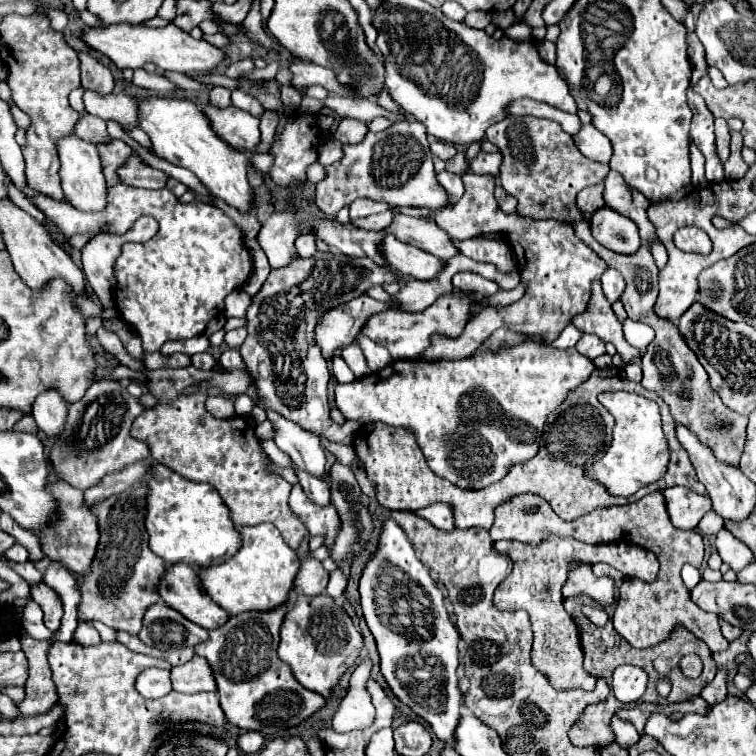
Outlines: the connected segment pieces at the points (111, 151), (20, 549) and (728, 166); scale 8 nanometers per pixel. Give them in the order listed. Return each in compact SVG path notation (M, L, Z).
M109 139L107 143L95 143L95 147L101 157L103 175L107 179L107 185L119 183L119 177L115 171L117 171L117 167L121 167L121 163L125 163L125 159L131 153L131 147L121 139Z
M15 543L11 549L5 551L5 557L9 557L9 561L15 561L15 563L25 563L29 559L29 551L21 543Z
M731 133L731 155L729 155L727 163L725 163L725 177L727 177L727 181L743 179L747 169L749 169L749 165L741 157L741 149L743 149L741 133Z

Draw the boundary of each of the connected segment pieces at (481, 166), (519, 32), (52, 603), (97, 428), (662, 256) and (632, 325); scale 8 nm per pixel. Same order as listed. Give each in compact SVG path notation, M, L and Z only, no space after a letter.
M479 153L473 161L471 161L471 171L477 175L499 175L499 167L503 163L503 155L497 153Z
M517 23L509 29L505 29L505 35L509 35L511 39L517 39L517 41L523 41L525 39L531 39L531 27L529 25L523 25L523 23Z
M43 581L33 585L31 593L35 595L35 603L39 603L43 609L45 627L53 632L57 631L63 616L62 603L59 601L57 593L51 587L47 587Z
M117 381L93 383L81 401L69 405L65 429L53 441L49 451L57 477L75 489L87 491L89 487L101 483L105 475L149 459L147 445L129 435L133 419L143 413L143 409L145 407L139 403L139 399L131 397Z
M663 243L653 245L653 247L651 247L651 253L653 253L653 259L655 259L655 263L657 263L657 269L663 271L665 265L667 265L667 251L665 251Z
M627 319L623 323L623 333L625 333L625 339L633 347L637 347L639 351L645 351L647 345L655 339L655 331L649 325L643 325L643 323L637 323L637 321L631 321L631 319Z

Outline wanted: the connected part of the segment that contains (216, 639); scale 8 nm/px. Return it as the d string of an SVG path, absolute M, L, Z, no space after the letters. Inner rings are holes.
M283 603L271 611L231 615L225 625L209 631L207 641L195 645L195 655L203 655L213 669L225 719L243 731L273 735L301 723L325 705L325 699L297 683L289 665L277 657L279 627L287 607L289 603Z

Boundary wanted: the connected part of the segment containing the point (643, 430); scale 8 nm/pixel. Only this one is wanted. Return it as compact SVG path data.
M626 391L602 393L599 395L599 401L614 416L616 425L607 453L595 465L587 467L587 473L593 479L601 481L601 485L605 485L611 495L627 497L665 475L669 449L667 439L661 431L659 407L655 401Z

